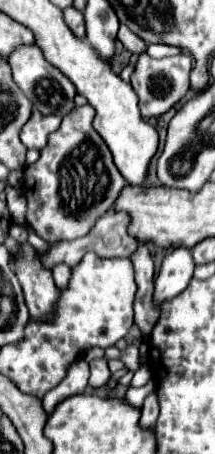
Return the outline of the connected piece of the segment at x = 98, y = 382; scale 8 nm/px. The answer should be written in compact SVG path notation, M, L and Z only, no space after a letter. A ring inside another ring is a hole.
M98 358L90 362L90 386L92 388L100 388L108 382L110 378L110 370L106 364L106 358Z

